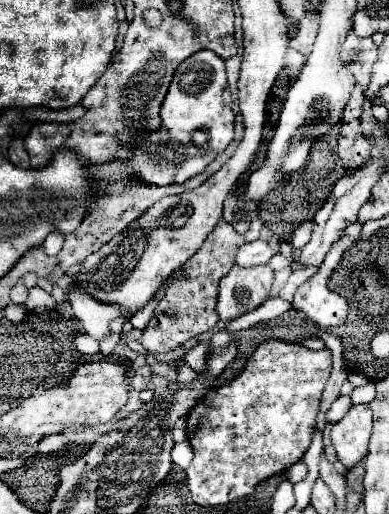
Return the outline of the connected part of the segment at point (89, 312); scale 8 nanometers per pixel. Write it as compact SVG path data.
M71 276L59 278L57 284L65 290L67 302L73 306L75 316L83 322L83 328L85 328L95 340L101 340L103 336L107 336L107 332L109 332L107 326L109 326L109 322L111 322L113 318L119 316L119 306L115 306L115 304L101 304L101 302L97 302L95 298L87 296L85 292L75 290Z

